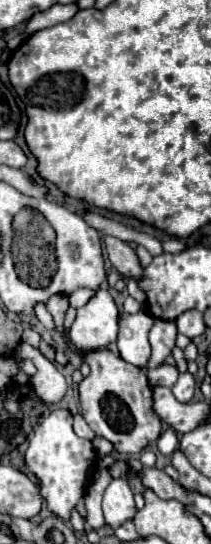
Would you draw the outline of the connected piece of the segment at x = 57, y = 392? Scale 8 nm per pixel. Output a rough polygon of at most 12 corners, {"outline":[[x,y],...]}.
{"outline":[[21,343],[17,357],[29,357],[37,375],[37,397],[59,403],[67,383],[61,371],[39,349]]}

